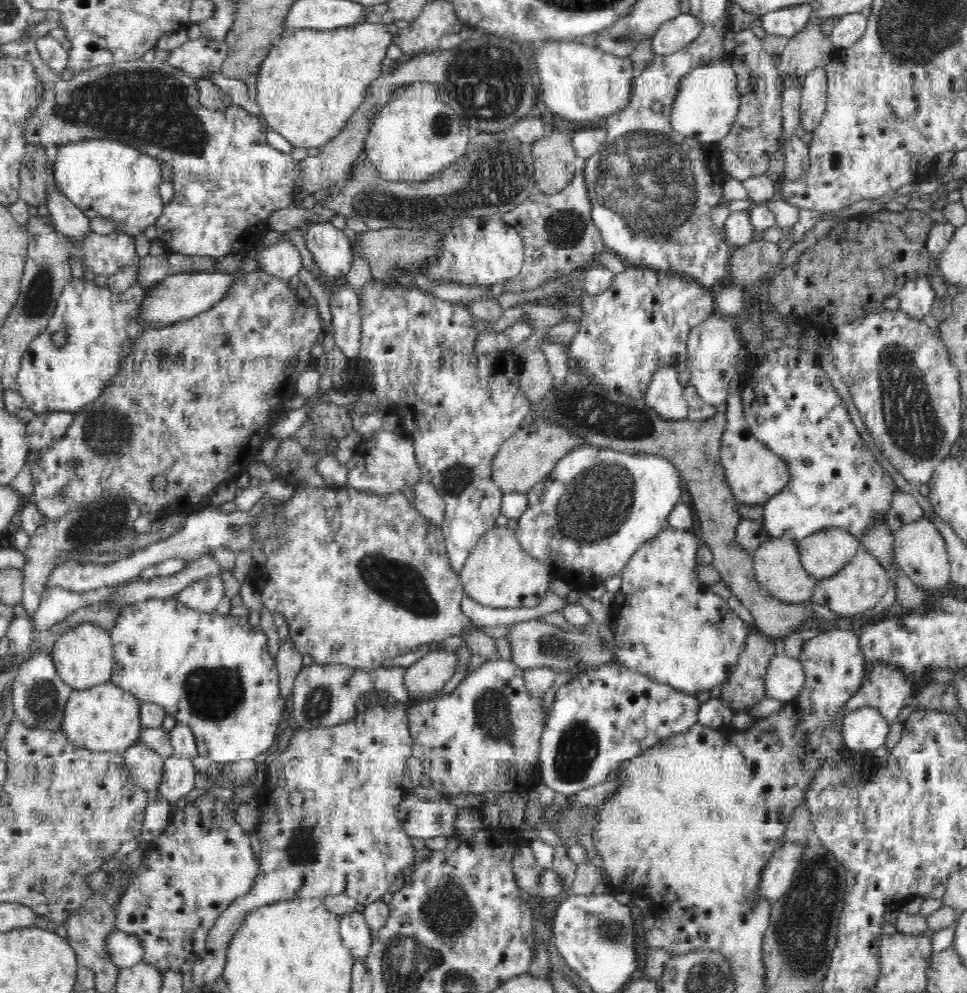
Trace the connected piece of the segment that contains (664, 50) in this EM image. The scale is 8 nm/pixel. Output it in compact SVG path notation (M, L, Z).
M680 13L676 18L664 22L650 38L653 54L669 56L682 50L696 40L702 32L701 28L701 20L690 13Z

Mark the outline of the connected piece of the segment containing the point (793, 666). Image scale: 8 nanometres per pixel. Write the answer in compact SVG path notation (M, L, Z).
M786 654L774 655L770 658L770 664L768 664L766 676L764 676L766 696L776 698L781 702L793 701L804 688L804 682L806 682L806 675L804 675L802 663L798 659Z

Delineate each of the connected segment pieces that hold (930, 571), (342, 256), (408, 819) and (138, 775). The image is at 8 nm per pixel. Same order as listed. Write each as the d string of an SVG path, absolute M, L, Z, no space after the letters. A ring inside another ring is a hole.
M930 518L905 524L894 537L894 559L905 575L923 590L940 589L950 582L951 565L946 541Z
M329 221L314 223L305 232L308 250L324 275L344 277L353 262L351 234Z
M410 790L399 807L400 824L410 837L432 839L440 836L454 836L454 821L458 808L443 798L428 802L418 798Z
M142 742L122 751L122 755L135 784L143 790L155 793L162 782L165 759Z

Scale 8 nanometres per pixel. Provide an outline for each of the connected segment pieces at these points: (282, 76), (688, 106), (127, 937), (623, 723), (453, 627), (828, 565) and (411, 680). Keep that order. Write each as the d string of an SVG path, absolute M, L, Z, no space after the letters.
M368 21L327 31L295 29L284 35L269 50L257 72L256 103L268 128L284 136L294 147L320 148L326 144L344 128L354 111L366 100L367 89L382 73L380 66L392 38L383 24Z
M731 57L714 59L683 75L680 88L671 110L672 128L682 136L689 136L703 143L717 143L732 128L736 120L742 91L738 90L737 76L731 65Z
M120 930L108 933L105 952L119 969L140 963L144 954L139 937Z
M618 662L580 673L558 688L552 709L546 714L540 739L540 783L552 788L558 797L565 797L607 782L625 760L671 736L682 734L698 723L700 705L696 694L684 693L668 686L668 683L656 682Z
M327 486L325 488L322 487L307 487L303 490L299 491L299 493L295 493L292 495L291 499L287 500L283 503L279 511L277 512L277 516L279 519L279 531L269 539L264 539L263 543L260 543L260 548L262 548L262 552L264 552L264 556L267 556L266 564L264 564L264 568L261 570L258 569L254 573L255 581L253 582L256 588L260 590L260 598L262 598L262 604L264 604L264 608L268 610L268 612L272 612L274 616L278 619L278 621L285 620L288 623L289 628L289 638L294 643L296 650L301 653L307 653L310 658L312 658L318 664L341 664L341 666L349 666L352 670L363 670L364 672L374 672L376 668L382 668L384 666L384 660L392 660L392 658L396 658L396 656L404 656L404 654L410 654L410 652L414 652L418 646L429 645L432 643L436 643L437 641L442 641L449 636L456 636L460 631L467 629L472 626L471 620L464 616L463 609L461 608L461 600L465 594L462 583L460 582L458 573L452 571L452 566L450 565L449 556L445 547L445 538L442 532L441 527L432 524L430 520L428 520L425 516L422 516L414 505L410 505L410 501L406 497L406 495L402 492L396 492L396 494L388 494L388 496L384 496L383 494L376 494L375 492L358 492L350 487L340 487L339 490L332 490L332 486Z
M830 527L796 542L801 564L814 578L836 575L860 550L858 537Z
M432 648L406 668L404 686L408 691L411 704L420 703L444 688L444 684L458 669L456 656L456 651Z

